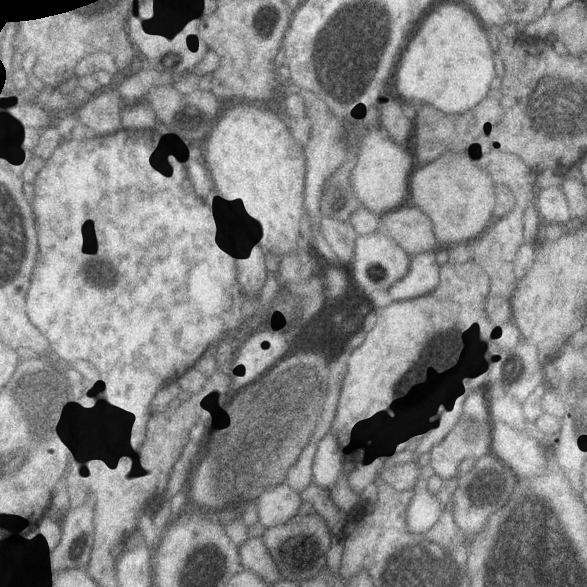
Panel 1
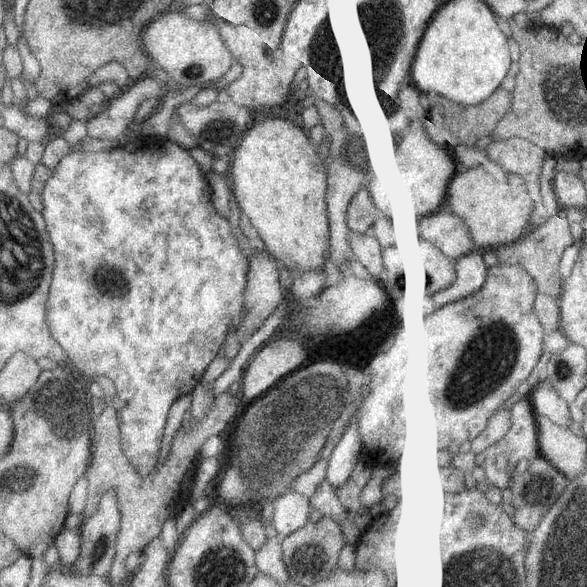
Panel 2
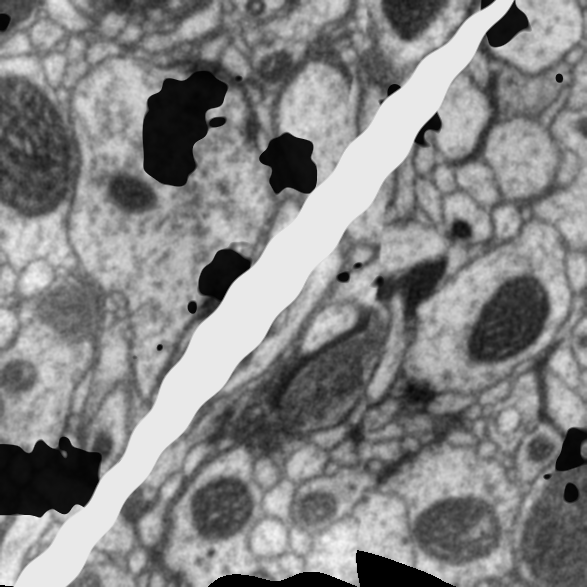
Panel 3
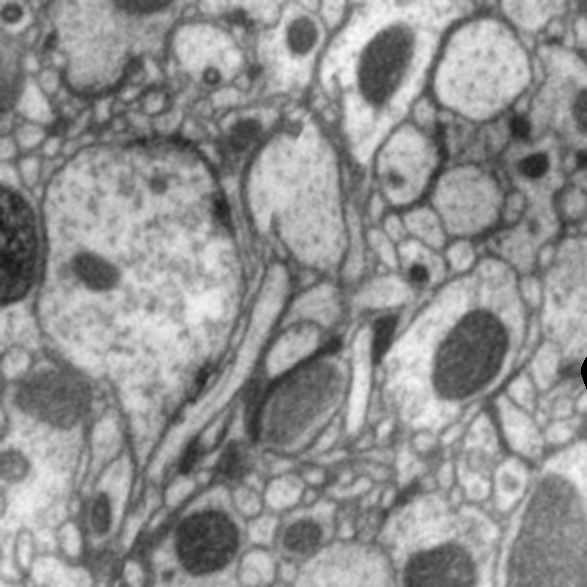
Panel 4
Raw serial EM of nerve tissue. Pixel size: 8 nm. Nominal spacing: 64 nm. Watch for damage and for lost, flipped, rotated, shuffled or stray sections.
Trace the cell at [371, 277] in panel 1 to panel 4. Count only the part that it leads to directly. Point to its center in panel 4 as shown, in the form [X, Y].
[425, 268]

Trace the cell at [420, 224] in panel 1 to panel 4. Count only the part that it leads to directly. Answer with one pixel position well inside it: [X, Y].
[424, 223]

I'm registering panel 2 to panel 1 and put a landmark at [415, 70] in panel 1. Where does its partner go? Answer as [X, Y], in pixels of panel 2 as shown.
[431, 60]

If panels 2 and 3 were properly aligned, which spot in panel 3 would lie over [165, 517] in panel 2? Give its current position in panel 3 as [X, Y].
[186, 458]

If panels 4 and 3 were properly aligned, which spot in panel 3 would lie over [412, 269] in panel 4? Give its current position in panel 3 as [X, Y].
[462, 224]

